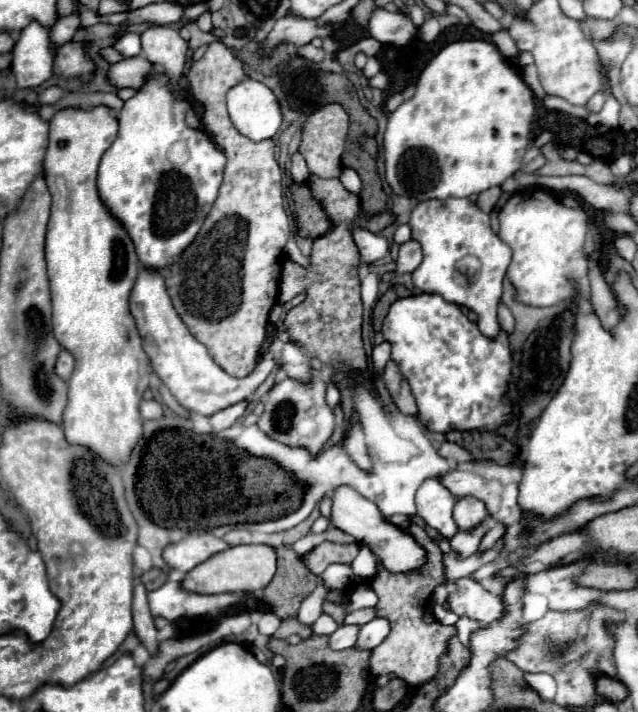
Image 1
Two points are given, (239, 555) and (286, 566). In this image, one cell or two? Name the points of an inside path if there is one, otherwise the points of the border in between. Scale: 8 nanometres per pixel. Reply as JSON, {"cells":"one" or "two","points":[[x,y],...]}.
{"cells":"two","points":[[261,593],[273,581],[273,578],[276,576],[277,573],[278,556],[276,547]]}

